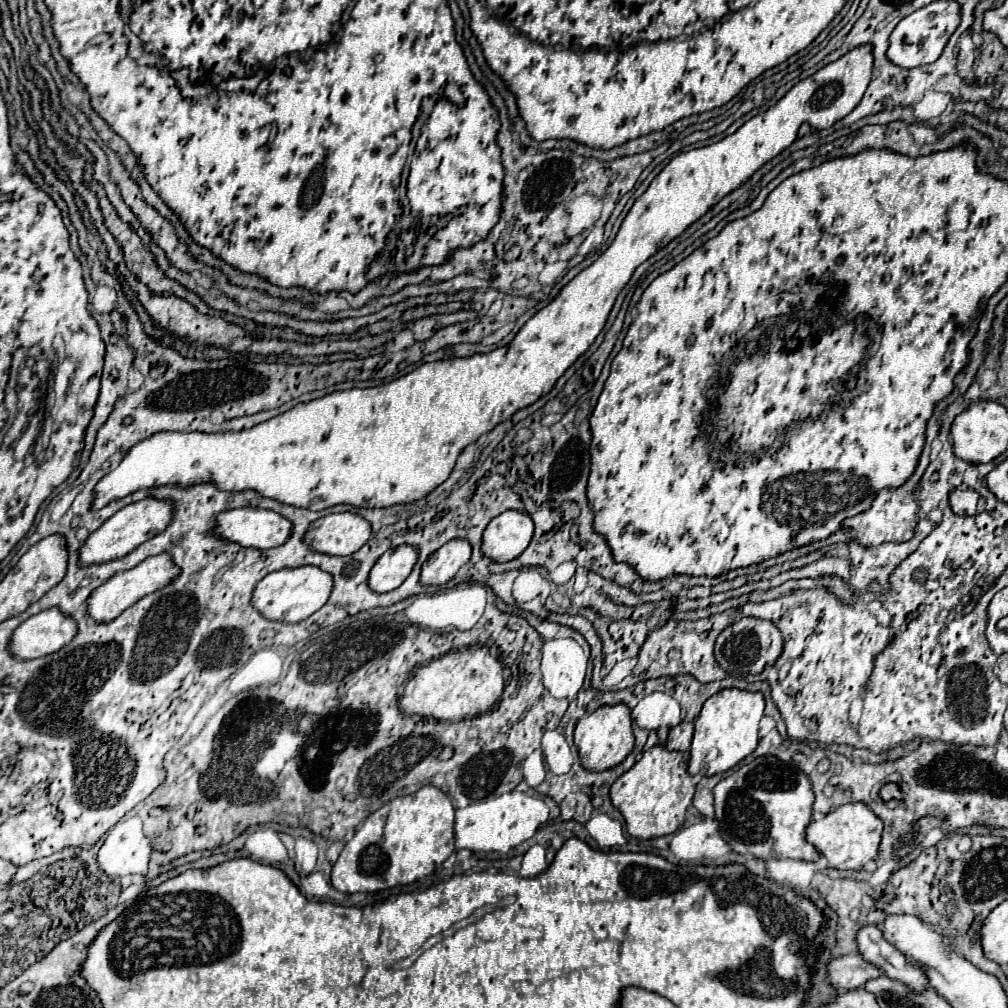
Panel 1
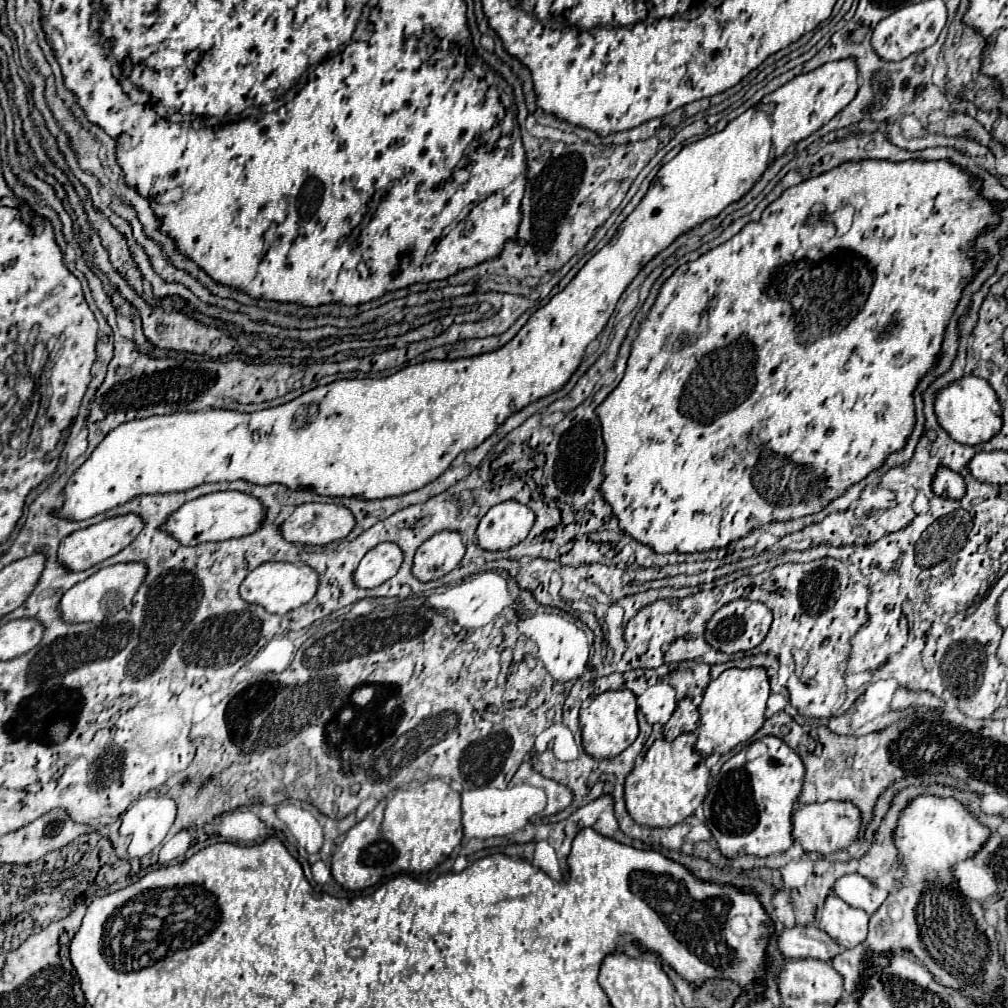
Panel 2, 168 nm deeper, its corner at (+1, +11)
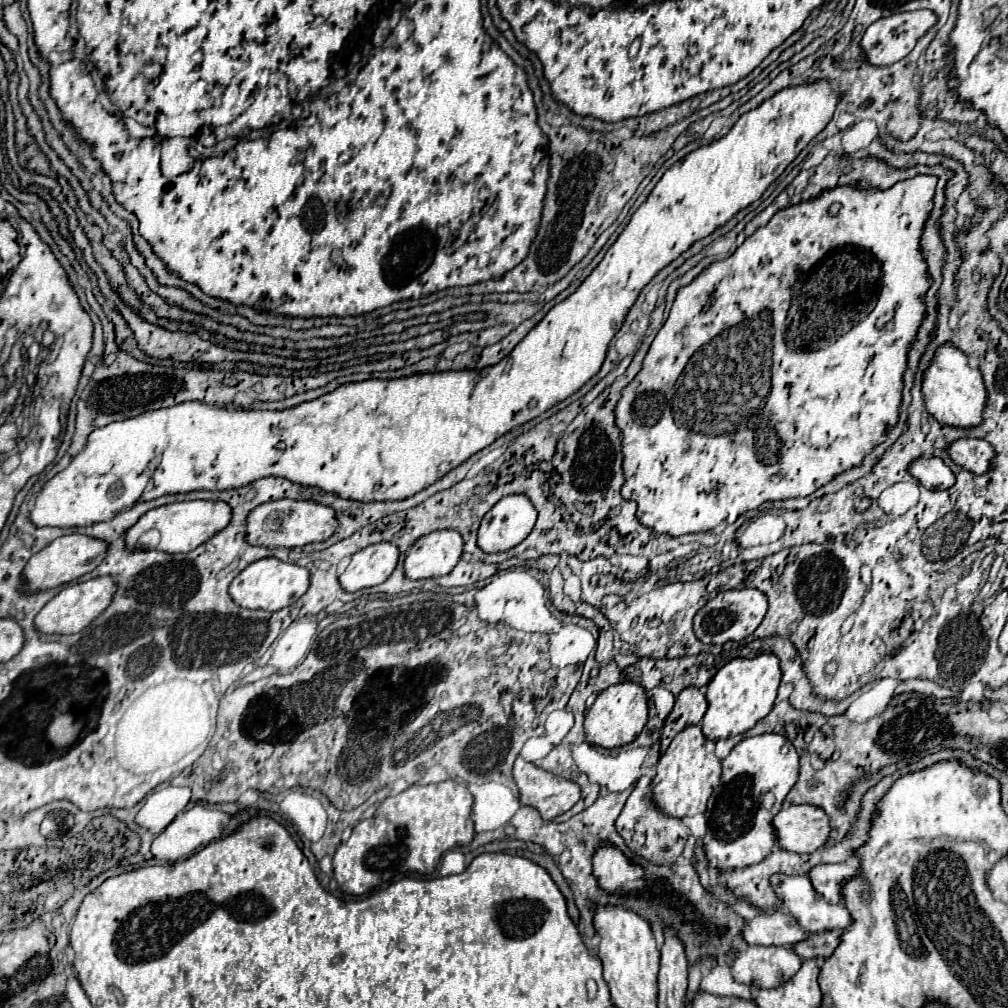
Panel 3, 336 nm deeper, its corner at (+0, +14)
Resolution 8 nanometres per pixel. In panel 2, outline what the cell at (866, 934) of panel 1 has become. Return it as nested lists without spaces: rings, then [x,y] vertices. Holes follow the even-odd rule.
[[[827,895],[815,913],[817,927],[829,933],[841,949],[851,949],[865,941],[869,915],[863,909],[851,909],[835,895]]]

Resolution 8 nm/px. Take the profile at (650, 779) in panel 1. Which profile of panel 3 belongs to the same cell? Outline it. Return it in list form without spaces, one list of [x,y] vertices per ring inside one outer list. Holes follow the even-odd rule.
[[[696,724],[696,726],[684,728],[672,740],[666,752],[660,754],[654,768],[656,768],[656,776],[650,782],[652,804],[658,810],[662,810],[666,816],[686,818],[686,816],[694,816],[706,810],[706,800],[710,798],[712,790],[720,782],[722,764],[714,754],[714,742],[706,740],[700,726]]]

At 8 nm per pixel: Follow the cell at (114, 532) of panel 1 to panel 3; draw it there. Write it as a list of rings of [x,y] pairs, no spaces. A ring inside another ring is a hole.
[[[68,534],[52,544],[48,544],[42,552],[34,554],[26,568],[24,568],[24,578],[26,578],[26,590],[36,592],[36,590],[48,590],[72,580],[78,580],[80,576],[92,572],[106,556],[108,556],[110,544],[102,538],[92,538],[86,534]]]

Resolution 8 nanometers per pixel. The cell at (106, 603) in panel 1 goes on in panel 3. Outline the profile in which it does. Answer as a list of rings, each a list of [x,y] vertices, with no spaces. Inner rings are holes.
[[[96,576],[86,582],[68,584],[38,612],[34,624],[44,634],[76,634],[82,628],[86,628],[94,618],[98,618],[112,604],[116,588],[118,588],[118,584],[116,584],[114,576]]]

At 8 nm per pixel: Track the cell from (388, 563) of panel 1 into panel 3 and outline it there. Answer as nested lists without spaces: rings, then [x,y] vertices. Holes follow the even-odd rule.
[[[392,542],[372,544],[356,552],[344,574],[340,574],[342,588],[348,592],[358,592],[362,588],[382,584],[396,568],[398,554],[398,546]]]

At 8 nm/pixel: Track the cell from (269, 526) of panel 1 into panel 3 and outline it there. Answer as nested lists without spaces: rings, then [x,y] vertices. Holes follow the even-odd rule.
[[[190,500],[190,502],[174,502],[166,504],[160,508],[154,508],[146,512],[126,534],[128,546],[136,546],[142,534],[148,530],[158,530],[160,542],[158,550],[168,552],[168,554],[178,554],[178,552],[190,552],[198,548],[200,544],[208,542],[216,534],[220,534],[228,524],[232,522],[232,506],[222,502],[222,500]]]

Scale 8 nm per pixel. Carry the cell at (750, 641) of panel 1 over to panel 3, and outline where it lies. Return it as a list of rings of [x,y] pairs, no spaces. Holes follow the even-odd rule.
[[[744,588],[744,590],[728,590],[718,594],[714,600],[710,600],[706,606],[702,606],[694,618],[694,632],[698,640],[704,644],[718,644],[722,646],[728,640],[744,640],[752,636],[752,632],[760,626],[768,612],[768,600],[760,590]]]

